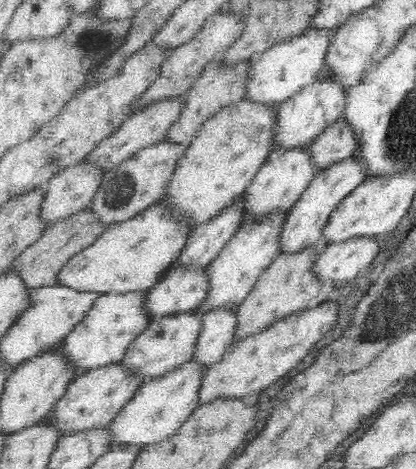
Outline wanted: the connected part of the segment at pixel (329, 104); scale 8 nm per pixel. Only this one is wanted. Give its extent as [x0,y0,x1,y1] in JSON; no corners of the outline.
[272,69,345,150]

